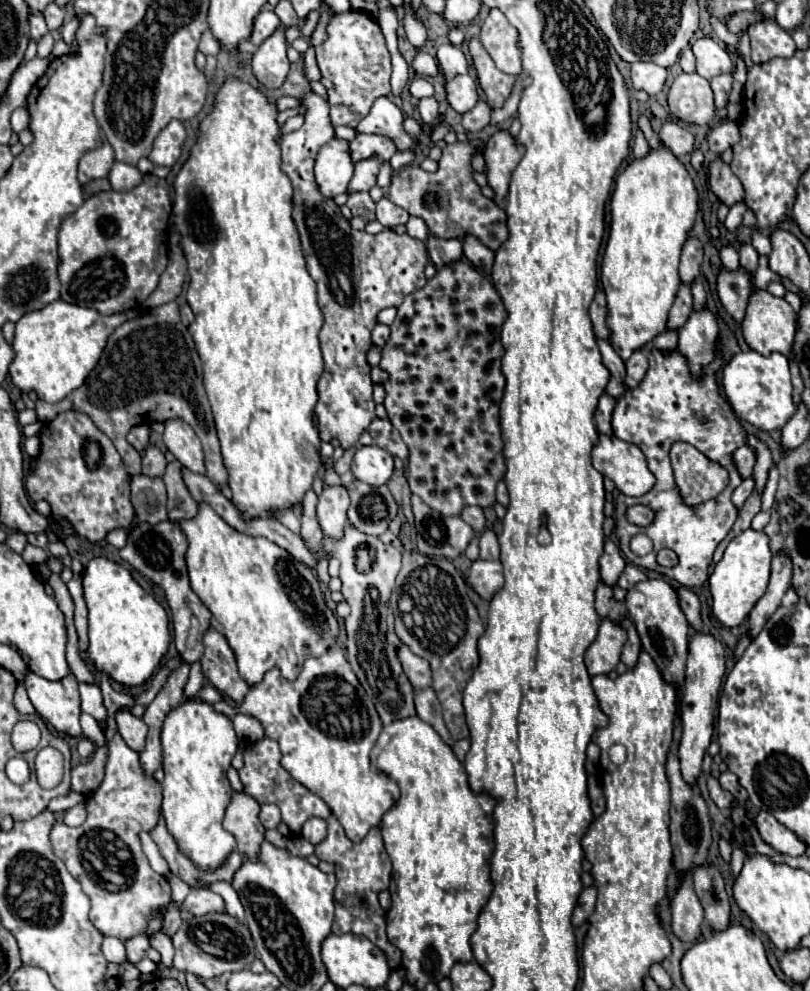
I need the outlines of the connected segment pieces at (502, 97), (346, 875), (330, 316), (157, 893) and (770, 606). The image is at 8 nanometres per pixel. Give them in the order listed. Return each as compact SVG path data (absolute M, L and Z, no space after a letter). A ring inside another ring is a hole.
M472 37L468 47L470 47L470 55L472 55L472 61L474 61L474 67L478 73L480 87L486 93L488 105L492 109L500 109L504 105L504 101L510 97L510 91L512 91L516 77L512 77L496 67L492 57L484 49L480 37Z
M334 815L326 819L328 823L328 837L316 845L316 857L320 861L328 861L334 865L334 873L338 879L334 901L336 901L336 915L334 915L334 933L360 933L368 937L378 949L384 951L388 967L398 969L402 961L400 949L396 949L386 937L386 911L378 903L378 893L388 889L390 875L392 875L392 861L384 851L380 829L372 829L360 843L354 843L346 837L342 825Z
M314 91L302 99L306 107L304 125L284 135L282 139L282 169L294 187L294 221L302 239L302 249L310 275L318 285L318 305L324 313L324 325L320 329L320 349L324 355L324 371L318 379L318 403L316 419L322 441L332 437L340 439L342 449L358 445L358 437L368 429L374 413L372 379L366 353L372 347L370 333L374 329L376 315L386 307L398 307L406 295L426 285L424 267L428 263L426 245L410 235L396 235L390 229L368 235L366 231L354 231L342 217L332 199L320 197L314 181L314 161L322 145L334 137L334 127L328 121L328 103Z
M116 735L108 745L108 763L106 763L106 777L102 785L88 795L88 817L84 825L80 827L68 827L59 825L58 822L50 831L50 843L56 857L60 857L68 871L80 879L84 875L82 891L92 901L90 921L100 929L104 935L118 937L122 941L136 937L140 933L146 933L146 927L156 911L164 911L170 903L170 885L166 877L158 875L150 865L146 855L140 849L138 833L142 829L152 831L160 817L160 803L162 803L162 787L152 777L146 775L140 767L140 755L132 751L120 735ZM88 841L96 841L98 849L104 857L104 863L108 869L118 871L124 875L124 885L114 885L104 881L100 875L96 877L92 871L84 867L84 847L88 847Z
M786 553L774 555L768 589L766 589L764 597L754 605L754 609L750 611L750 617L748 617L748 623L750 623L748 633L752 637L756 637L760 633L760 629L764 627L768 617L780 607L780 601L782 601L786 589L790 587L790 579L792 579L792 559Z

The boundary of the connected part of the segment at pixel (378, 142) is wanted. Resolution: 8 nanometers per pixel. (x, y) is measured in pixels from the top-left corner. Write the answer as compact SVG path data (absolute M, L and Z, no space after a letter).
M358 133L348 143L350 143L350 157L352 157L354 163L370 159L370 157L390 161L390 157L396 153L396 147L392 145L392 141L388 141L388 137L380 137L380 135L362 135L362 133Z

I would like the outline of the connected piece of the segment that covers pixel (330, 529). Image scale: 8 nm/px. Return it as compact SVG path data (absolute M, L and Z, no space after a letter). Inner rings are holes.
M344 485L324 487L324 491L318 497L318 521L326 537L344 535L344 527L348 523L348 517L346 517L348 505L350 505L350 497Z

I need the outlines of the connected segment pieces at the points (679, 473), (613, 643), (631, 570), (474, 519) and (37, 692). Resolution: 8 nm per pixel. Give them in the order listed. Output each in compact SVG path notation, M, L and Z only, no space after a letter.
M678 441L670 451L678 489L688 505L708 501L728 485L728 473L720 465L712 465L694 445Z
M604 619L600 623L594 643L584 653L588 673L594 677L594 675L606 675L612 669L616 669L626 639L628 639L626 629L620 623L612 619Z
M626 565L626 569L624 569L624 573L620 575L620 579L618 579L618 587L622 587L622 589L632 589L636 583L640 583L640 581L646 581L648 577L646 577L646 573L640 569L640 567L636 567L636 565Z
M468 507L468 509L464 509L462 519L464 519L476 533L482 533L482 531L486 529L486 519L484 519L484 513L482 513L480 507Z
M28 673L24 681L28 697L42 719L46 719L58 733L82 737L80 729L80 697L78 681L70 673L62 681L48 681L36 673Z

